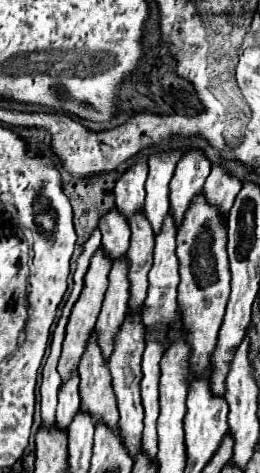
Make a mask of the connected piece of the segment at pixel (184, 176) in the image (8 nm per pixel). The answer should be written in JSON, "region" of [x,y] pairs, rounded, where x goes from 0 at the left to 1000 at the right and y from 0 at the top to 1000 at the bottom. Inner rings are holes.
{"region":[[[727,315],[719,323],[704,323],[673,370],[658,378],[658,450],[681,463],[681,476],[696,476],[696,463],[742,421],[742,412],[758,412],[758,404],[781,400],[781,387],[796,378],[812,362],[812,340],[788,332],[781,319],[742,319]]]}

